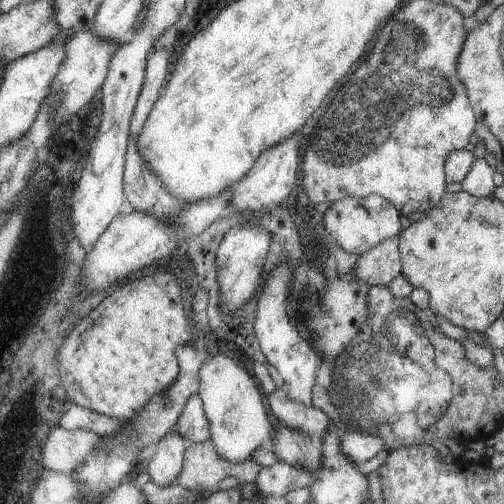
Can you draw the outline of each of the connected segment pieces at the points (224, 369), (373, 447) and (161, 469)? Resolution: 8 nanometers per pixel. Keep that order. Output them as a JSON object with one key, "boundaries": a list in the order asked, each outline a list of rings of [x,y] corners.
{"boundaries":[[[[219,352],[203,363],[200,374],[201,387],[197,394],[204,404],[209,422],[210,439],[219,456],[234,464],[250,459],[252,452],[273,436],[272,424],[268,420],[266,408],[262,404],[254,378],[232,358]]],[[[346,431],[341,433],[341,443],[344,454],[359,465],[376,456],[382,450],[384,440],[372,434]]],[[[175,428],[163,436],[157,444],[158,449],[148,462],[147,472],[154,484],[167,487],[176,480],[183,468],[184,453],[189,443]]]]}

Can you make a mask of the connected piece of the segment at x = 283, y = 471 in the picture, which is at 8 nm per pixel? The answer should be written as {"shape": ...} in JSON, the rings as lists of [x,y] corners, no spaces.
{"shape":[[[278,460],[272,466],[263,467],[255,482],[262,498],[282,498],[291,490],[309,487],[313,479],[310,469]]]}

